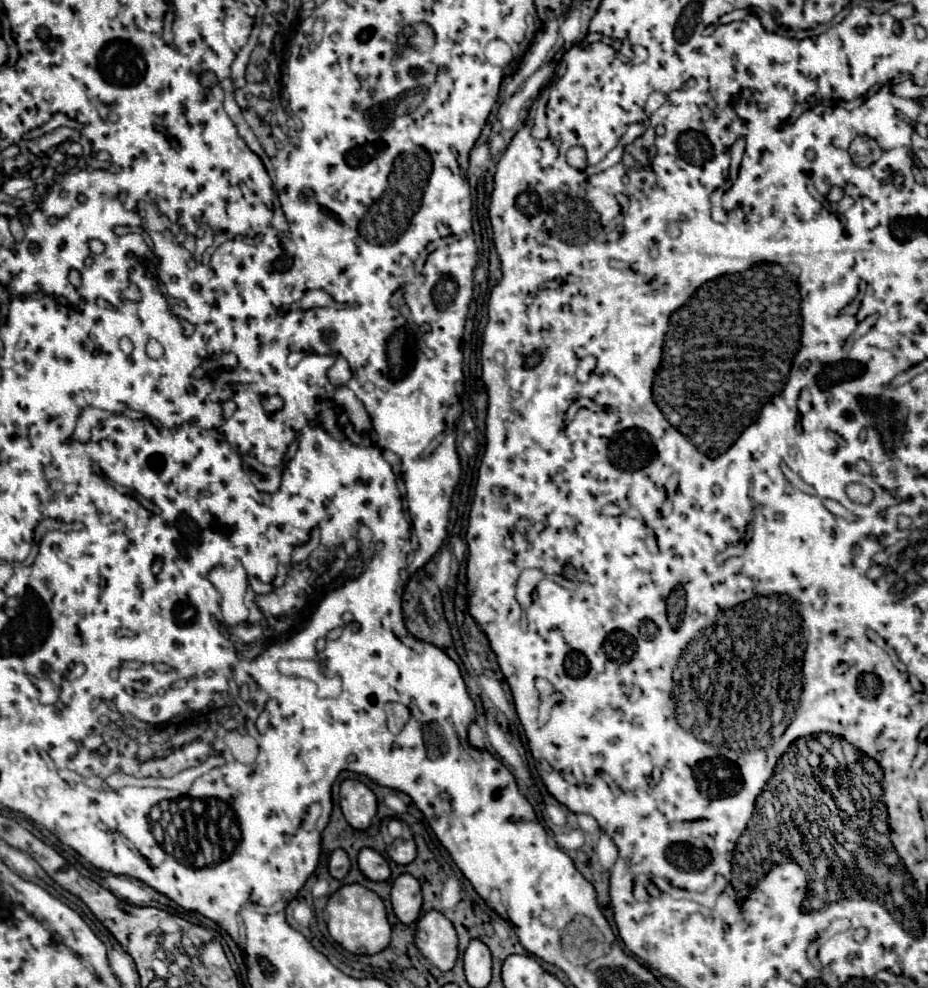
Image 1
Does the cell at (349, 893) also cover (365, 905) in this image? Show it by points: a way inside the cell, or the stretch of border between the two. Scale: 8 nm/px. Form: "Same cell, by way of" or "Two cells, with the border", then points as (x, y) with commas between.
Same cell, by way of (363, 901)

